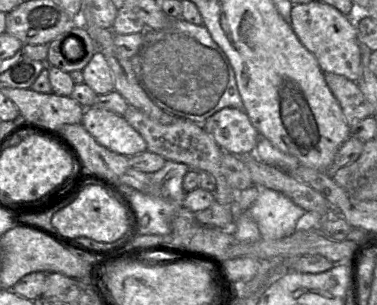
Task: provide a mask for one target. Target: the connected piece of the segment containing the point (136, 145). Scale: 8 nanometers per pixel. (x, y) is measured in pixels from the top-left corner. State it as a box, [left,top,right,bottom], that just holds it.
[81,108,147,157]

